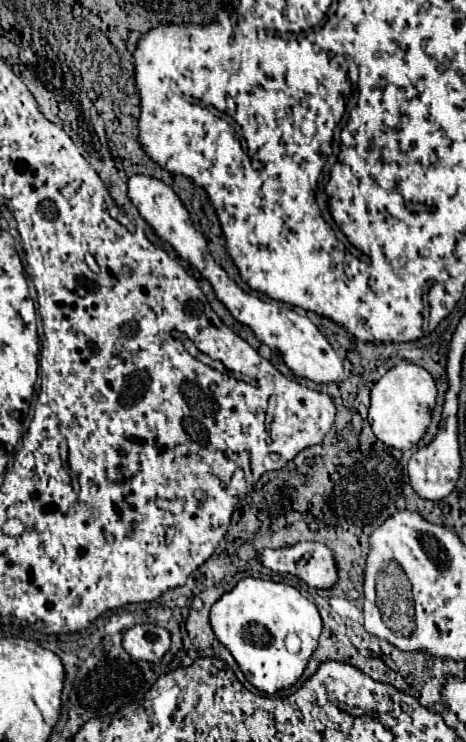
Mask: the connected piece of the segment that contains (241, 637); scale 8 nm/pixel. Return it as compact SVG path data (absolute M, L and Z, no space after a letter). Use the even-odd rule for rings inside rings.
M244 578L232 592L224 594L212 606L210 624L216 638L238 662L246 680L266 694L290 688L300 680L322 634L318 608L296 588L256 578Z

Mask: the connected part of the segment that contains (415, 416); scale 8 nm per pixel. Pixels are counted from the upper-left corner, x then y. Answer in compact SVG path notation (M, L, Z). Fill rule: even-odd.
M402 360L398 366L388 370L374 384L374 388L370 392L372 404L370 404L368 422L370 422L376 438L396 450L408 450L408 448L416 446L424 438L424 434L430 426L432 408L436 406L436 396L438 396L438 390L436 390L434 378L424 368Z

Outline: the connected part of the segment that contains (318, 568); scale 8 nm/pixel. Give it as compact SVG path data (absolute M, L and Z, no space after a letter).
M300 542L282 550L262 550L258 560L274 572L298 576L312 588L330 590L338 582L334 554L320 542Z

